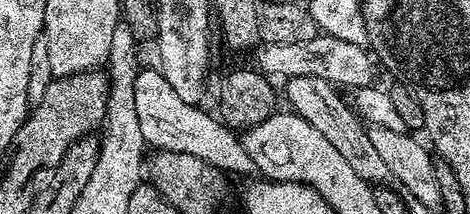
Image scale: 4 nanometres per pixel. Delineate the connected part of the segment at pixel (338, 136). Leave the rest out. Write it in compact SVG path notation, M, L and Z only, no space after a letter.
M303 75L302 77L294 77L285 82L282 95L288 98L287 106L291 108L297 115L301 115L306 121L310 121L310 125L314 125L314 129L318 129L318 133L322 133L322 137L326 137L326 141L330 141L330 145L334 145L334 149L338 149L338 153L342 153L342 157L354 169L354 173L358 173L358 177L365 179L370 185L377 185L383 179L389 178L388 167L382 161L377 150L374 149L373 142L368 136L369 128L360 118L359 114L339 95L337 88L328 79L322 77L310 77Z

